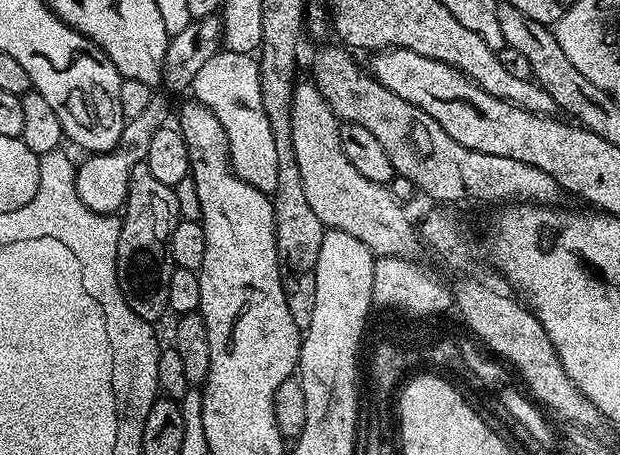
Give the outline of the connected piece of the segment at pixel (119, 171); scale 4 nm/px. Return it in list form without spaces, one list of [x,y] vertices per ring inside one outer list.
[[[160,99],[153,100],[150,107],[146,107],[146,111],[142,111],[142,115],[131,118],[125,124],[124,134],[120,136],[120,144],[112,149],[109,153],[97,153],[89,156],[88,161],[88,193],[86,189],[86,200],[88,206],[95,213],[106,213],[116,215],[123,210],[124,200],[128,198],[128,184],[130,183],[130,171],[140,162],[143,162],[150,151],[150,139],[154,135],[154,131],[165,128],[168,117],[168,105]]]

